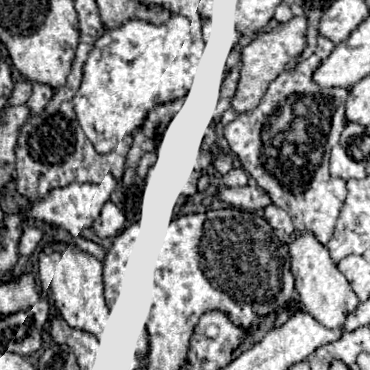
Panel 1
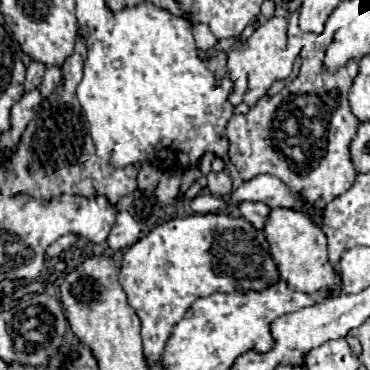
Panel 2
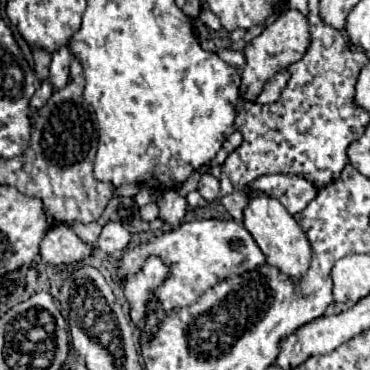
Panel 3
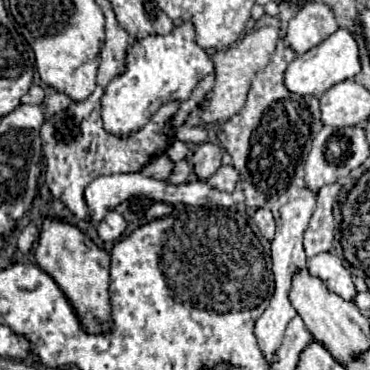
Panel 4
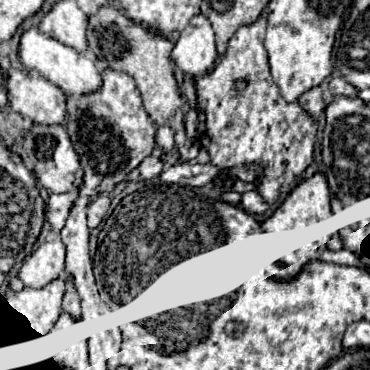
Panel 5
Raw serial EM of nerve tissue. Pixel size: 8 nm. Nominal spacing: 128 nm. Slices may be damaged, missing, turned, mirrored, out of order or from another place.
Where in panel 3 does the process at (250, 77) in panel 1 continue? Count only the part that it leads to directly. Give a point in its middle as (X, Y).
(285, 42)

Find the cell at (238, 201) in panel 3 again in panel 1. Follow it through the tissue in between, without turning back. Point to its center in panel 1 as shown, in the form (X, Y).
(279, 220)

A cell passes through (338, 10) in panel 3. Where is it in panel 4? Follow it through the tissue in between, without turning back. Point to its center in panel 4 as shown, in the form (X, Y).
(313, 26)

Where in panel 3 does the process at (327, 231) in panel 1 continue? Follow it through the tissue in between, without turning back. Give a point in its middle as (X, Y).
(306, 133)

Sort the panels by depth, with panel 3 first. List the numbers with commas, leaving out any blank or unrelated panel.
3, 2, 1, 4, 5

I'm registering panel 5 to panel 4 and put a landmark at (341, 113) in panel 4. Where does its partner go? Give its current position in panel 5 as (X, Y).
(30, 102)

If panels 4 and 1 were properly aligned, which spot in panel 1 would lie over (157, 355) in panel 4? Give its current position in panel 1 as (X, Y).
(173, 352)

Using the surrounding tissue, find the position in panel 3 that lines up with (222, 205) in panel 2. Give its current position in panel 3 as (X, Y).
(216, 205)

